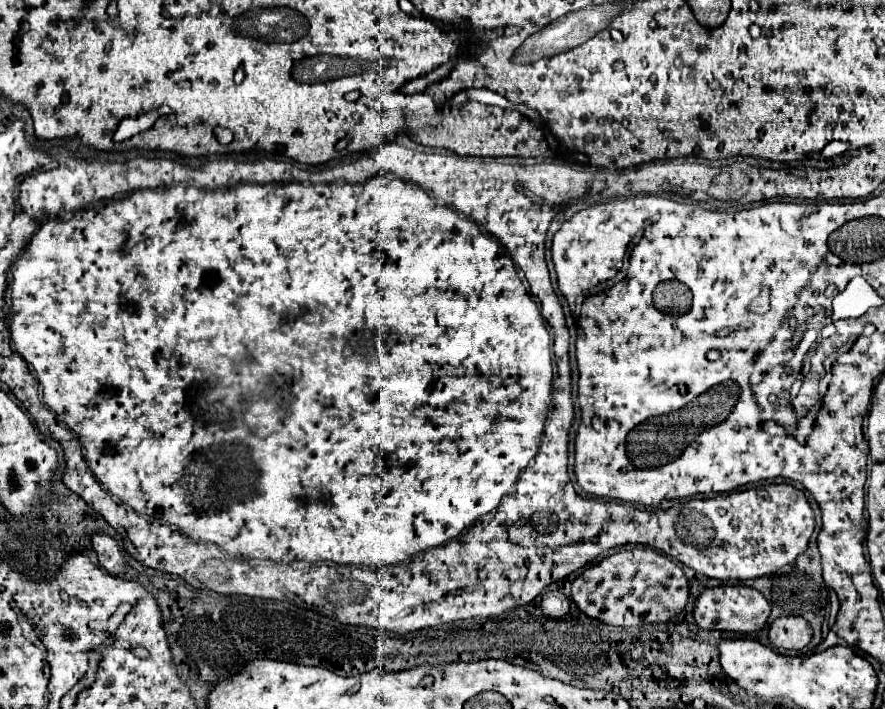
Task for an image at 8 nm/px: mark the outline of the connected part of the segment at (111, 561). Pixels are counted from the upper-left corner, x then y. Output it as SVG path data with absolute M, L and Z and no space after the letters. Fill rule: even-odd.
M93 533L91 535L91 545L93 545L93 549L99 557L99 565L103 569L107 569L107 573L111 573L111 575L125 573L127 565L123 563L119 547L107 533Z

